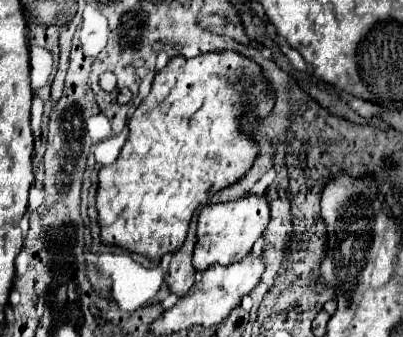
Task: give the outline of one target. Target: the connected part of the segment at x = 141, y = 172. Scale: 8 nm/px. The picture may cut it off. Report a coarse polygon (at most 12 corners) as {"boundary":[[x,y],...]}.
{"boundary":[[235,51],[155,71],[99,171],[103,243],[159,261],[275,107]]}

